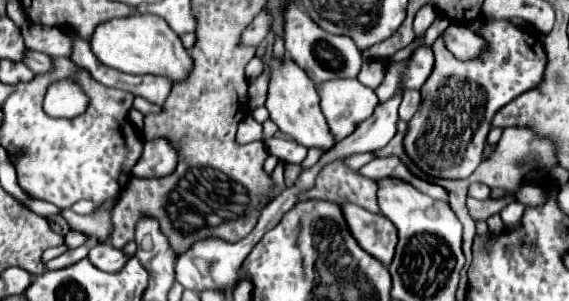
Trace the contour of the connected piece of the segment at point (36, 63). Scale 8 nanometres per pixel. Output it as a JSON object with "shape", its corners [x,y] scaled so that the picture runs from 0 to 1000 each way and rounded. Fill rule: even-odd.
{"shape":[[[49,169],[42,209],[60,236],[60,243],[77,243],[77,236],[91,236],[91,196],[81,176],[67,176],[67,169]]]}

